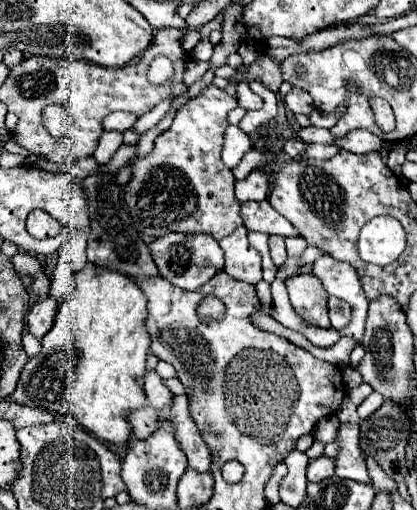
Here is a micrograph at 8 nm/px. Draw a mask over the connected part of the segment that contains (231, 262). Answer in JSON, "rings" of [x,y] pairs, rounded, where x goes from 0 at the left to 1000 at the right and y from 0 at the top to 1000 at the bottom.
{"rings":[[[573,445],[564,457],[530,469],[525,480],[540,492],[540,535],[549,535],[559,547],[607,559],[628,549],[626,504],[597,480],[588,465],[588,445]]]}

